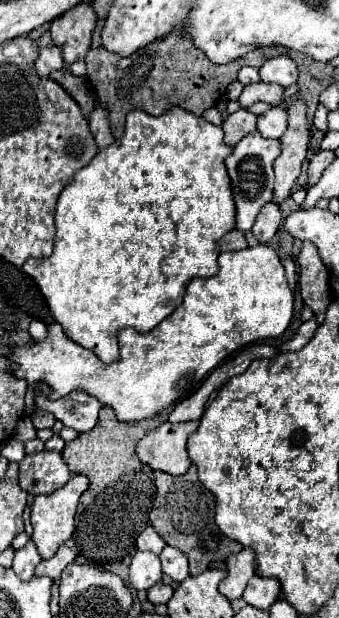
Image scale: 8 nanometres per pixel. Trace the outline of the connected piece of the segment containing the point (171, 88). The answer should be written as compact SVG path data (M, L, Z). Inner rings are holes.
M172 31L168 37L158 41L158 53L134 53L130 57L118 57L100 47L100 43L92 41L92 47L86 55L88 57L84 57L84 61L88 65L88 81L94 87L96 103L108 109L110 129L114 137L120 139L124 133L124 117L132 109L142 109L148 115L158 117L172 107L182 107L184 111L200 117L206 109L216 105L216 101L224 95L224 89L236 81L242 67L264 65L264 61L270 57L280 55L280 47L260 47L228 65L214 65L186 35Z

